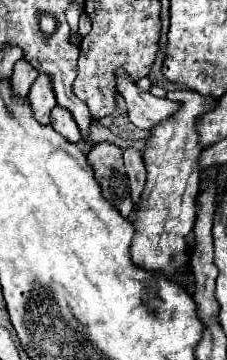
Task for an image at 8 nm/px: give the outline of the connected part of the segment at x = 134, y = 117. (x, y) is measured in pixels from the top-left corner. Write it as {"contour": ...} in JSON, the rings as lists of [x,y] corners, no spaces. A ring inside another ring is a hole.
{"contour":[[[116,70],[116,90],[122,94],[128,106],[128,118],[142,130],[152,130],[154,124],[166,120],[178,110],[178,104],[168,98],[156,98],[150,92],[138,88],[124,70]]]}

